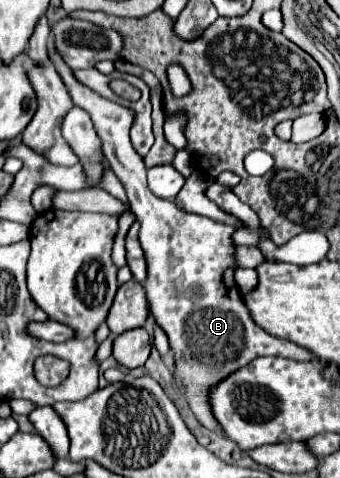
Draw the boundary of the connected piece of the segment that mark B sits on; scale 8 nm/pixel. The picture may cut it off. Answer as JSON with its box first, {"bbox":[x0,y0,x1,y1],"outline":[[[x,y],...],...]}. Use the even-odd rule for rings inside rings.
{"bbox":[49,37,317,435],"outline":[[[49,37],[49,61],[61,75],[73,103],[91,115],[93,127],[101,139],[103,155],[111,163],[113,173],[125,185],[129,207],[137,215],[137,221],[141,221],[139,241],[147,259],[147,281],[143,287],[155,321],[169,337],[175,361],[173,375],[183,385],[185,399],[197,421],[213,433],[223,435],[209,409],[209,389],[213,389],[217,381],[223,381],[229,373],[235,373],[263,355],[279,355],[295,361],[315,361],[317,355],[293,345],[293,341],[281,341],[279,337],[257,329],[257,323],[249,317],[249,309],[245,309],[243,295],[235,283],[235,271],[239,269],[233,243],[235,227],[209,217],[185,213],[175,201],[165,201],[149,193],[143,157],[131,149],[129,141],[133,111],[107,101],[81,85],[65,61],[57,57],[53,37]]]}

